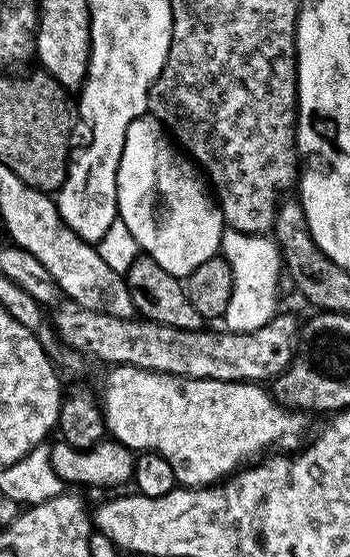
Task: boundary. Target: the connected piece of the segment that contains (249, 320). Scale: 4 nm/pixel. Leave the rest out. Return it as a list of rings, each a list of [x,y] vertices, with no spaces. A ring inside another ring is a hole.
[[[228,228],[220,238],[219,253],[230,264],[232,273],[230,304],[226,304],[223,325],[234,332],[262,328],[278,313],[276,297],[280,294],[280,274],[282,278],[280,247],[271,237],[263,234],[247,234]]]

